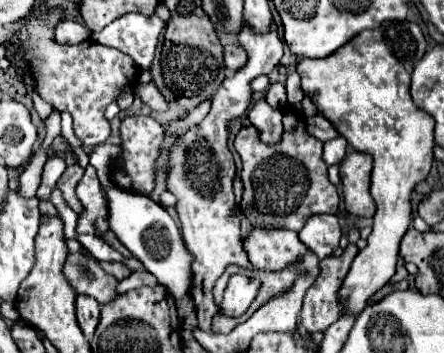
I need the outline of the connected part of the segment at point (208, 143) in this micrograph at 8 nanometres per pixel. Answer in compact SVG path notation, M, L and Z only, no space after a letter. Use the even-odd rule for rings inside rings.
M248 21L242 23L238 33L238 43L248 53L248 63L238 69L232 77L224 79L222 87L212 97L210 113L196 125L190 127L182 137L178 137L170 147L168 157L168 171L166 171L166 189L176 197L176 213L182 223L182 235L188 249L194 253L194 279L190 287L190 295L196 303L198 323L202 331L210 331L210 319L216 315L216 305L210 297L210 285L224 273L230 263L236 263L244 269L252 269L246 253L242 251L240 239L240 217L232 217L234 211L234 175L236 165L232 153L226 145L228 139L228 121L234 117L244 115L250 107L252 89L250 81L260 75L270 75L270 71L282 59L282 41L278 39L278 27L272 21L268 33L256 33Z

